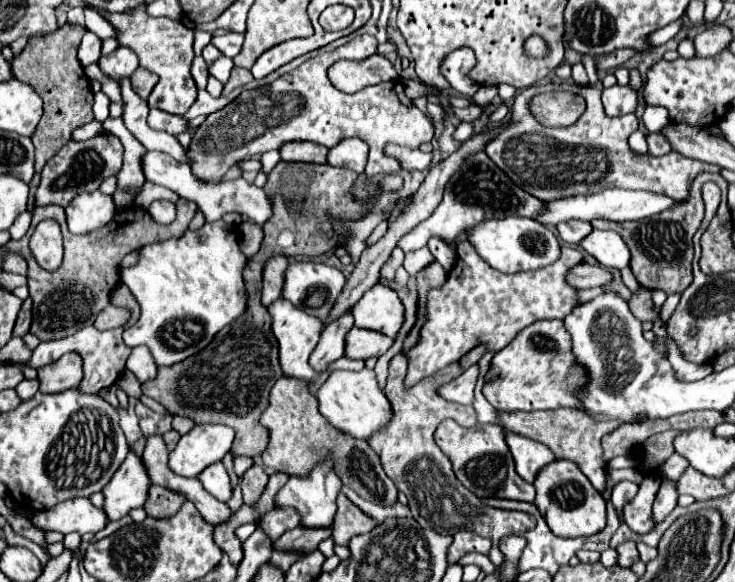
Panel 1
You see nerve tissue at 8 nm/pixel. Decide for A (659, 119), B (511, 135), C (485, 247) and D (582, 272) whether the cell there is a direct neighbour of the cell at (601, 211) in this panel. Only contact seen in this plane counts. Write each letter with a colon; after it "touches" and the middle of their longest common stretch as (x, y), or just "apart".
A: apart
B: touches (613, 187)
C: touches (543, 224)
D: apart

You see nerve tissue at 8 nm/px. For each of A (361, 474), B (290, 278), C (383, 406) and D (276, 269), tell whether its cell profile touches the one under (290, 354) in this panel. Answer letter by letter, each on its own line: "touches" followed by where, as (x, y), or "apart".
A: touches (296, 377)
B: touches (302, 309)
C: touches (322, 383)
D: touches (274, 301)

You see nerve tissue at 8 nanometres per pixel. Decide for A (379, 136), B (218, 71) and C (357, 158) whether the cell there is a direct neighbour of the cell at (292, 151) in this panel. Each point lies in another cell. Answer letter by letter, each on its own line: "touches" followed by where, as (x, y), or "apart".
A: touches (305, 140)
B: apart
C: touches (327, 155)

